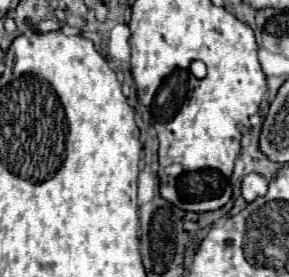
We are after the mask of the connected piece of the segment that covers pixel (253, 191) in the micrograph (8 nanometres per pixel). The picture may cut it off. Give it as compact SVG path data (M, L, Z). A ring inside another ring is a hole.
M249 174L241 182L241 196L245 202L253 202L255 198L263 196L267 190L267 180L261 174Z

